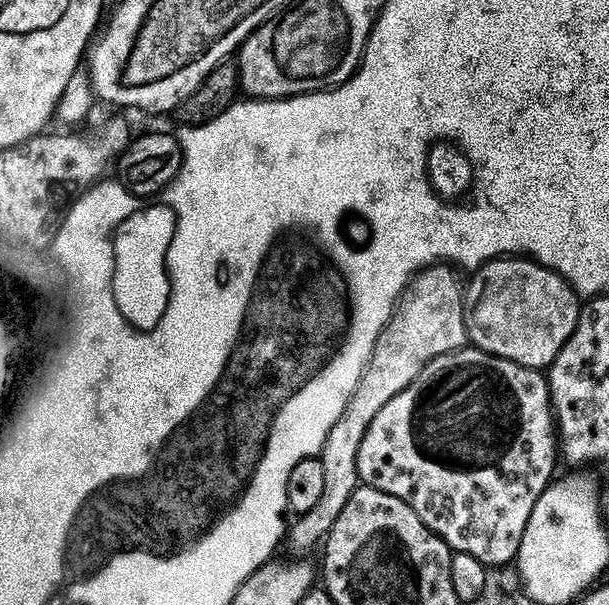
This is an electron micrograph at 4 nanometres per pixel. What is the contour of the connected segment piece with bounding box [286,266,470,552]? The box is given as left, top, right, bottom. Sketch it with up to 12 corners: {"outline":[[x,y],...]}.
{"outline":[[425,268],[326,438],[322,502],[286,536],[321,547],[361,487],[374,418],[430,362],[469,347],[466,288]]}

